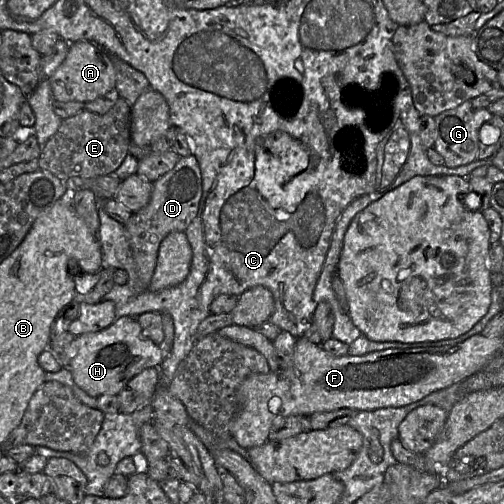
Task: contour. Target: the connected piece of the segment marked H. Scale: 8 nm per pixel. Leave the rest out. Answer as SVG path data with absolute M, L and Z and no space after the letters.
M119 317L107 328L76 336L73 347L76 355L67 369L72 373L74 382L91 397L118 395L127 382L145 368L158 368L164 357L162 345L157 345L143 335L136 318Z

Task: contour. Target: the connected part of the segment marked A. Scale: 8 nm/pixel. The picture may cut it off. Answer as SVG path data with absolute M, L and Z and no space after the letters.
M90 41L70 43L67 56L49 78L54 100L60 102L90 102L104 96L116 87L113 57L103 48Z

